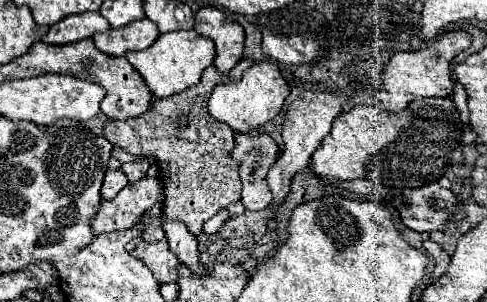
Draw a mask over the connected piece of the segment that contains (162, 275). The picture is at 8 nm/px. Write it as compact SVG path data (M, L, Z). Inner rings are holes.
M142 237L132 239L126 249L144 261L144 265L152 271L154 279L158 283L170 283L178 279L178 259L172 255L168 249L168 241L158 241L158 243L146 243Z

